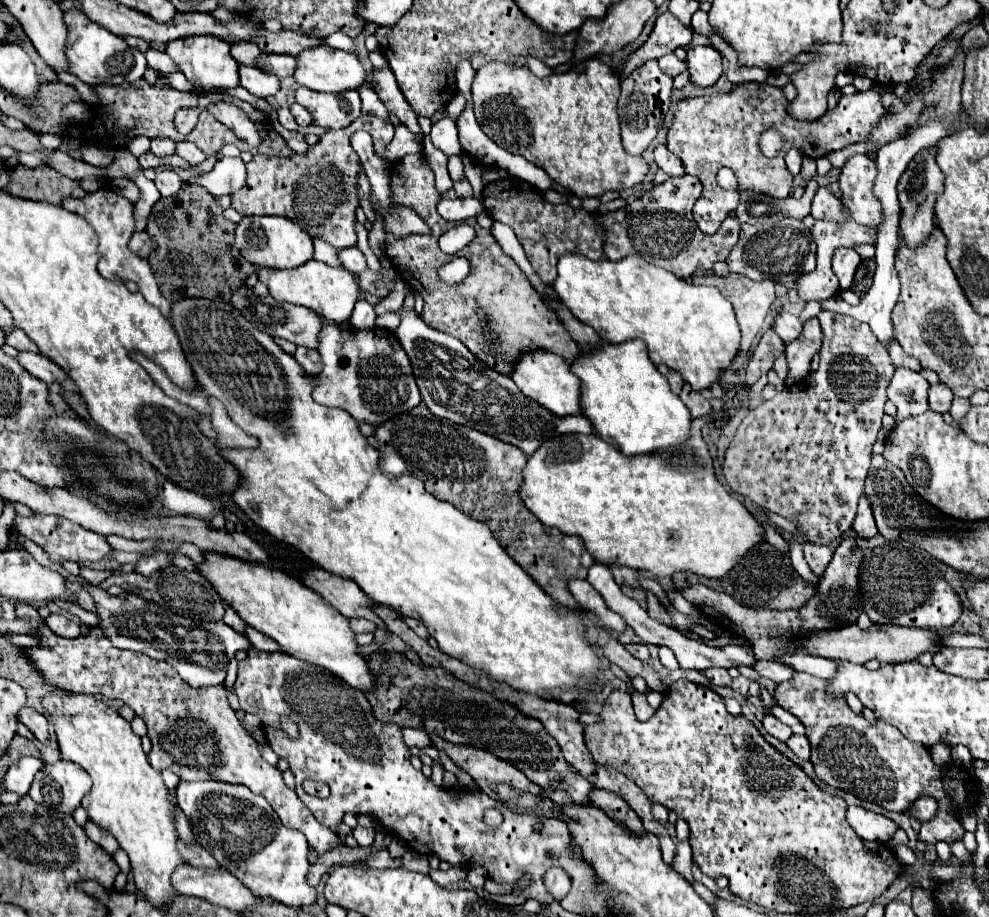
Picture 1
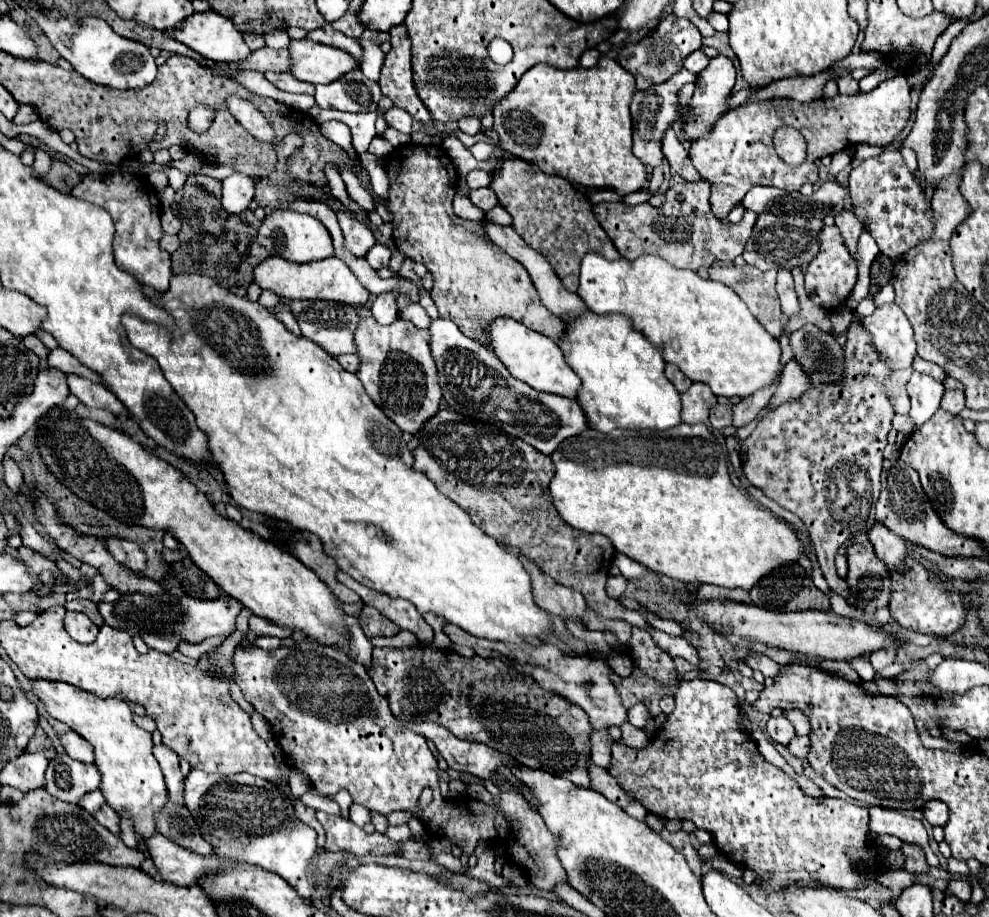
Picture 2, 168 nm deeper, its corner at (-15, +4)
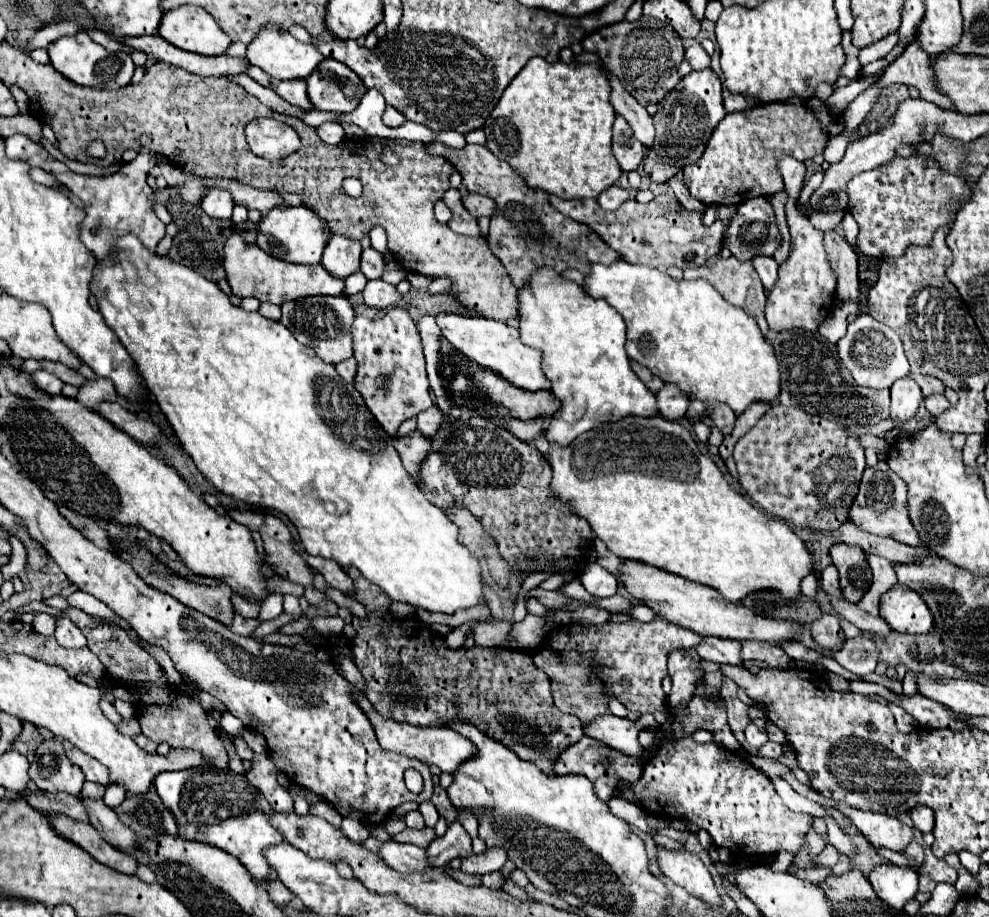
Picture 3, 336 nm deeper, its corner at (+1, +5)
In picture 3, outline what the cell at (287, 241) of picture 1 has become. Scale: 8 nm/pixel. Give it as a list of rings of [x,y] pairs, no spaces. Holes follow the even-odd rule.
[[[306,205],[300,207],[284,207],[270,211],[264,215],[258,223],[258,241],[256,245],[266,251],[268,255],[288,261],[288,263],[302,263],[302,265],[314,265],[320,263],[322,251],[328,243],[328,229],[326,223],[310,211]]]

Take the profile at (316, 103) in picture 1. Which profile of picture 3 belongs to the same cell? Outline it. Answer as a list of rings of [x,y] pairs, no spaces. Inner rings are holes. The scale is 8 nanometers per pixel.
[[[324,59],[320,67],[306,79],[308,99],[314,109],[350,113],[358,107],[360,99],[368,91],[362,79],[334,59]]]

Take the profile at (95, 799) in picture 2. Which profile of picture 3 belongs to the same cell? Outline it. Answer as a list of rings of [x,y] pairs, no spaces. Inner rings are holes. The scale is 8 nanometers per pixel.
[[[86,781],[86,783],[84,783],[84,789],[82,789],[82,795],[88,797],[88,799],[102,799],[102,797],[104,797],[104,789],[106,789],[104,785]]]

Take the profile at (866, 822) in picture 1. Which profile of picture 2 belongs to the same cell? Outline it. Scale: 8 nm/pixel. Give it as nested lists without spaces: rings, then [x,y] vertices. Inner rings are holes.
[[[868,806],[868,812],[870,812],[870,832],[892,834],[900,838],[902,842],[918,844],[924,849],[927,863],[930,866],[940,867],[937,856],[929,846],[926,828],[922,826],[920,820],[904,816],[898,810],[888,810],[888,808],[878,808],[878,806]]]

